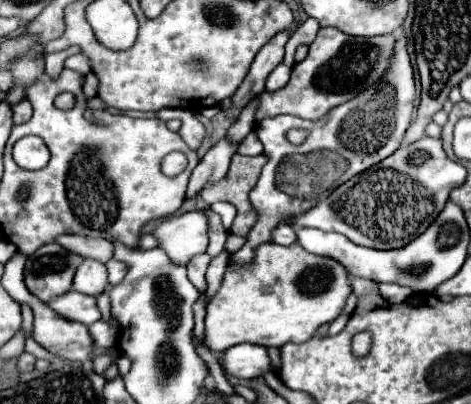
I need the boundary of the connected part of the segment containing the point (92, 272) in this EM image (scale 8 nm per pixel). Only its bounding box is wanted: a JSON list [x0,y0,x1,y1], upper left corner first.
[73,259,109,297]

